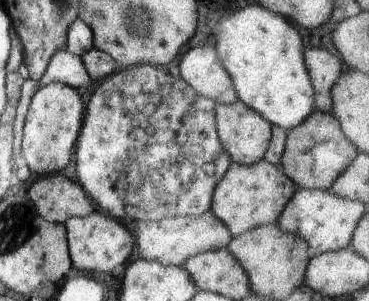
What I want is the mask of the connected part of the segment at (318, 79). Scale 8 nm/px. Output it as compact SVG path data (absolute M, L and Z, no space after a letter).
M307 48L305 64L315 88L315 106L323 112L331 112L331 86L341 76L339 60L325 48Z

